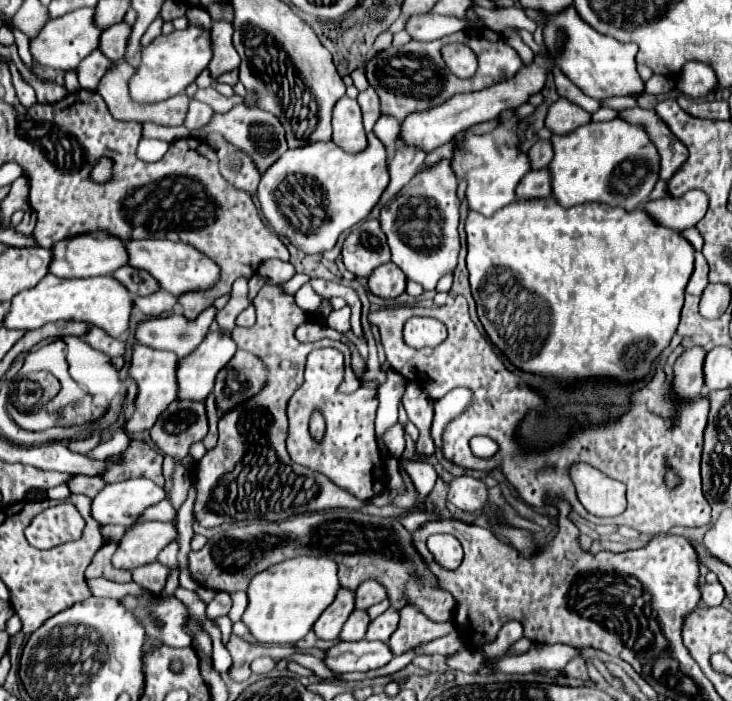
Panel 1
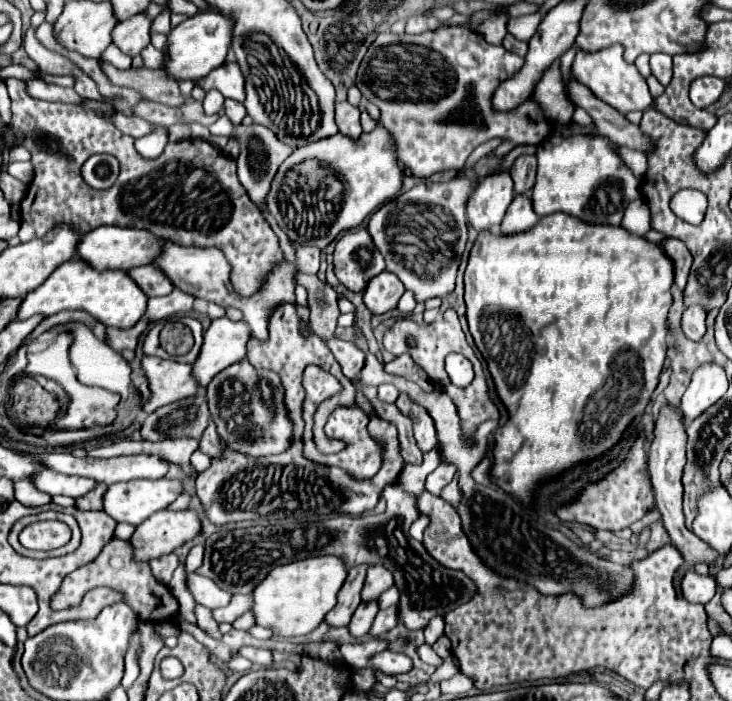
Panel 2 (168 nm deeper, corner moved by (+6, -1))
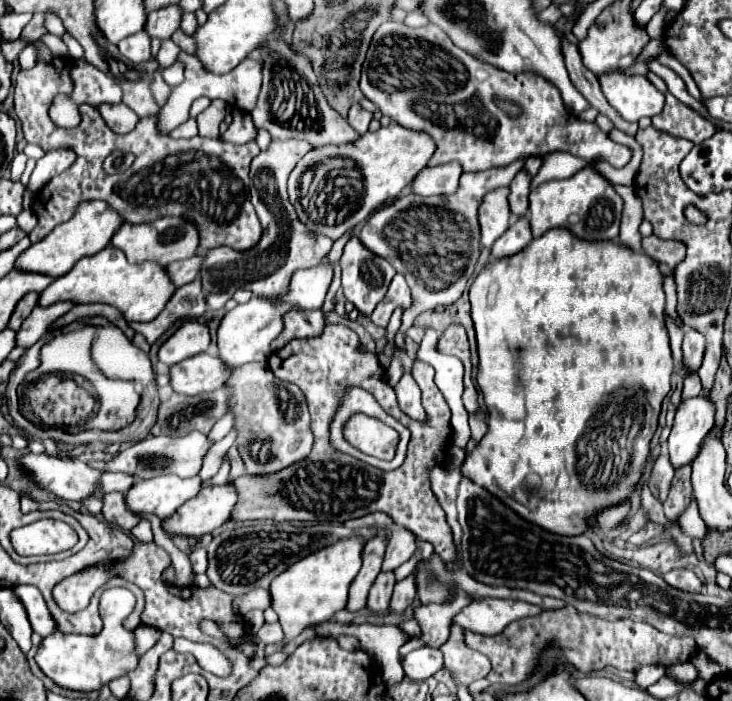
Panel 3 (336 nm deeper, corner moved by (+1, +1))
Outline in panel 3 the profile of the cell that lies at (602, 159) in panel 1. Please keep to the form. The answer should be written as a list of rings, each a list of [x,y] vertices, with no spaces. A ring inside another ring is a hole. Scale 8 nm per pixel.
[[[593,165],[583,167],[569,179],[553,179],[535,187],[529,195],[529,219],[535,237],[553,227],[567,227],[583,239],[617,239],[623,199]]]

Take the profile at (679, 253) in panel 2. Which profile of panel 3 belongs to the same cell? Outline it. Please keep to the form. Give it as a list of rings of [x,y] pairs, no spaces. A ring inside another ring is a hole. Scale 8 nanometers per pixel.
[[[651,235],[643,239],[643,251],[649,253],[649,257],[653,257],[659,263],[667,263],[669,269],[675,269],[685,259],[687,247],[677,239],[669,241],[669,239],[659,239]]]

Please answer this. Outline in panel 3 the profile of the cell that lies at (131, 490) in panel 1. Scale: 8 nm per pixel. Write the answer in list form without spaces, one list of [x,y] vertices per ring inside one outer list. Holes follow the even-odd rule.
[[[159,475],[151,479],[139,479],[125,493],[129,511],[137,515],[155,513],[159,519],[175,513],[185,501],[199,493],[201,479],[181,479],[177,475]]]

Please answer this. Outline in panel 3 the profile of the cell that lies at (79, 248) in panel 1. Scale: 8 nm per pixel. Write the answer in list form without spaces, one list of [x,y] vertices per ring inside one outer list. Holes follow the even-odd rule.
[[[161,217],[159,221],[143,223],[143,225],[123,223],[115,231],[111,245],[121,249],[131,263],[155,261],[159,265],[169,265],[171,261],[181,261],[181,259],[193,257],[197,251],[197,245],[199,245],[199,235],[195,233],[195,227],[181,217]]]

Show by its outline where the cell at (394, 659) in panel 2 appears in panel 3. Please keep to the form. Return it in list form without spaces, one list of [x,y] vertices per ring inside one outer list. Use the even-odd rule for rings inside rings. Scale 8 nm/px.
[[[421,647],[405,655],[401,659],[401,665],[411,681],[425,681],[443,667],[443,655],[439,653],[439,649]]]

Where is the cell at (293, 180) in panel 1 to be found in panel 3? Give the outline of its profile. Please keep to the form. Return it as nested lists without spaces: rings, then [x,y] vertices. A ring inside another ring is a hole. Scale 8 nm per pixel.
[[[397,123],[375,133],[367,131],[351,143],[313,147],[289,173],[289,201],[309,233],[337,241],[347,229],[373,215],[373,211],[393,203],[427,165],[433,151],[435,143],[427,133],[417,133]]]

